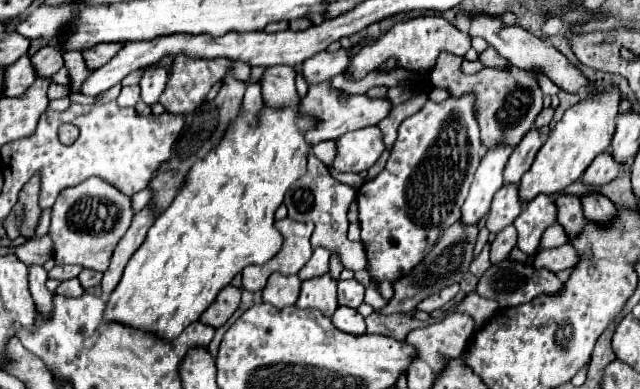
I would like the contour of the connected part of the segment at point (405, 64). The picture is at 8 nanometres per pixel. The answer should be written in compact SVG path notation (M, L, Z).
M417 16L417 18L411 18L407 22L397 22L377 42L369 44L359 54L355 54L347 74L349 74L349 80L353 80L353 82L361 80L371 70L377 70L391 56L397 58L397 66L401 66L401 68L429 72L435 66L435 60L437 60L441 50L447 50L447 52L457 54L457 56L463 56L463 54L467 54L469 48L471 48L471 36L461 32L459 28L455 28L445 18L441 18L441 16Z

